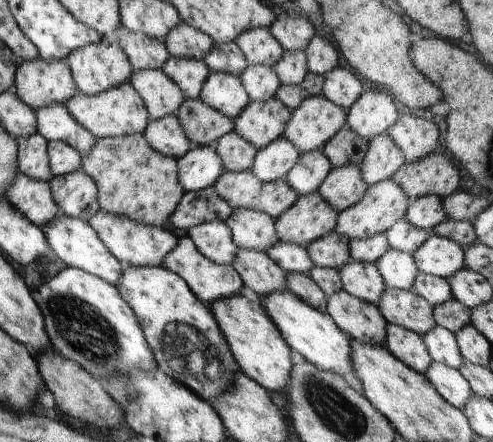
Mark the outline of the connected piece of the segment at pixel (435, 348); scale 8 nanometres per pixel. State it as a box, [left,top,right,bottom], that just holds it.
[423,325,463,370]

